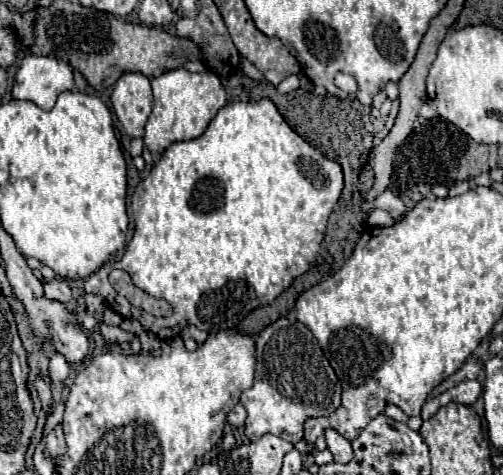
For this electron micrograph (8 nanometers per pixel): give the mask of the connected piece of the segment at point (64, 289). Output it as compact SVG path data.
M54 278L50 282L44 282L44 290L46 290L46 296L50 300L68 302L72 298L72 290L70 290L70 286L62 278Z

